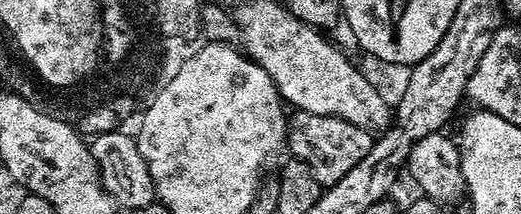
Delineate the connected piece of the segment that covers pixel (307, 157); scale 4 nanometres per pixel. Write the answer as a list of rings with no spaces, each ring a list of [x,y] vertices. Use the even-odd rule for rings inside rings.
[[[297,111],[287,121],[287,149],[293,152],[290,154],[296,160],[305,161],[307,167],[311,167],[315,179],[323,187],[339,182],[347,171],[371,151],[374,140],[370,130],[355,127],[355,123],[347,123],[347,119],[331,115],[311,115]]]

